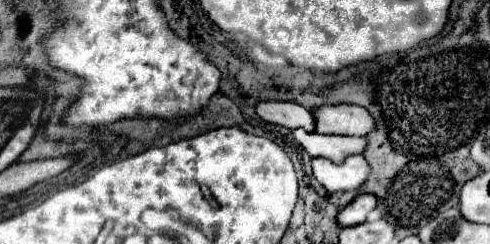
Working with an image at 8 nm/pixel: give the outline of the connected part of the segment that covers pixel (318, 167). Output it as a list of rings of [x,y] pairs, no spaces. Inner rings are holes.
[[[351,155],[341,165],[335,165],[323,157],[313,159],[313,175],[327,189],[329,195],[337,191],[359,189],[367,181],[369,173],[371,169],[367,159],[363,159],[363,155]]]

